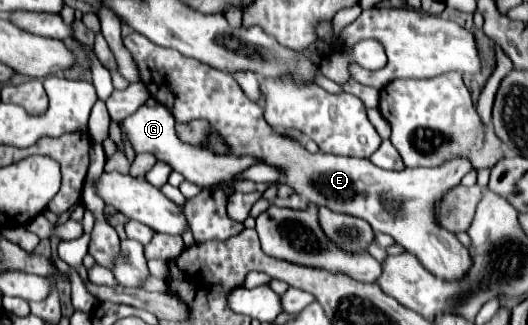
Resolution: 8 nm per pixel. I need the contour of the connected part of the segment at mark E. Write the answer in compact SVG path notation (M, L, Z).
M131 33L123 41L125 41L125 47L131 51L131 55L141 71L141 81L147 85L147 91L151 93L151 97L157 99L159 103L163 103L173 113L173 117L177 121L187 123L193 119L207 119L213 125L213 129L227 141L227 145L231 147L231 155L255 155L255 157L261 157L267 165L281 167L285 173L283 183L293 187L309 203L325 205L337 213L349 213L349 215L365 219L373 227L373 231L391 235L399 245L403 245L409 253L413 253L427 271L431 271L439 279L449 279L449 281L461 279L461 275L465 275L465 271L469 271L469 263L473 263L469 251L457 241L457 237L453 233L441 229L435 221L437 201L445 195L445 191L459 185L465 173L473 171L473 165L469 163L469 159L465 159L465 157L449 159L449 163L441 163L441 167L431 167L431 169L421 167L421 169L385 171L385 169L373 165L369 159L327 155L323 151L311 155L301 143L287 139L279 131L271 129L267 125L267 121L263 119L263 109L257 107L257 103L251 101L241 91L241 87L235 83L235 79L231 75L225 75L225 71L217 71L215 67L197 63L197 59L183 57L181 53L177 53L173 49L157 47L141 33Z

